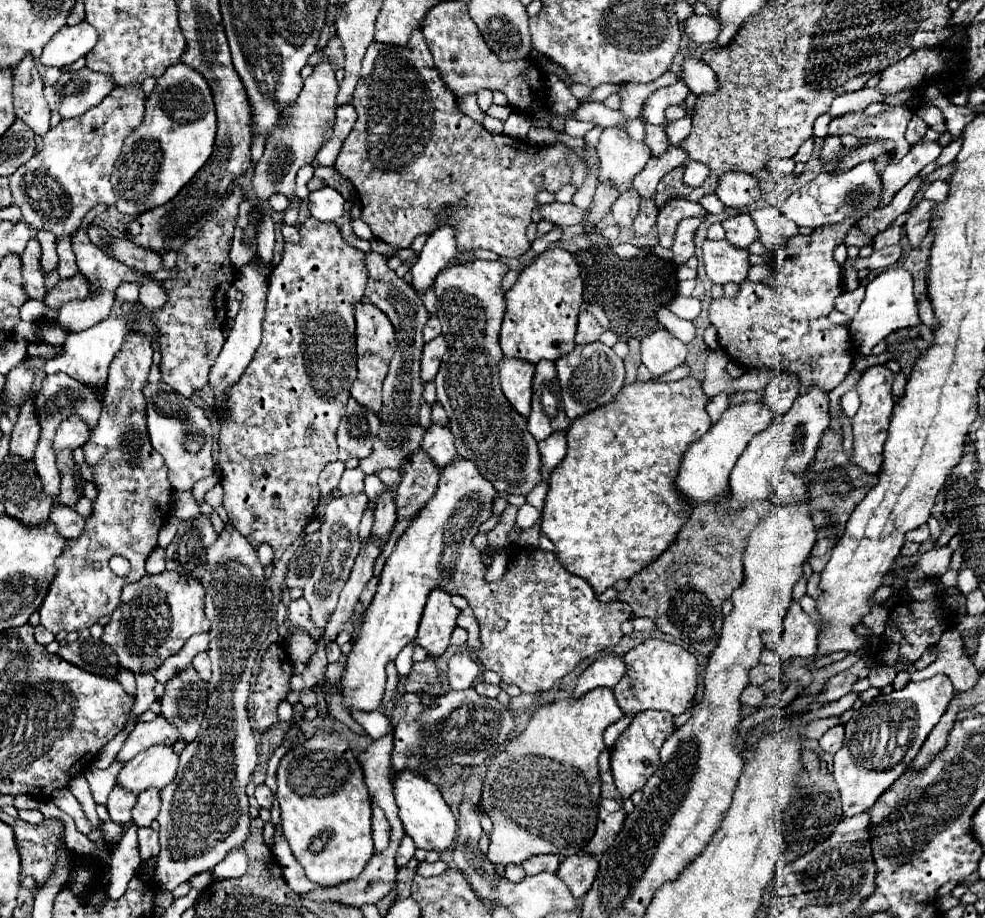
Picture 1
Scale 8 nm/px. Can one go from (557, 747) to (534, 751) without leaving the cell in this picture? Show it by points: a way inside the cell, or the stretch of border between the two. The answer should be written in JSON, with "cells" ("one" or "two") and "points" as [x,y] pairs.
{"cells":"one","points":[[546,750]]}

